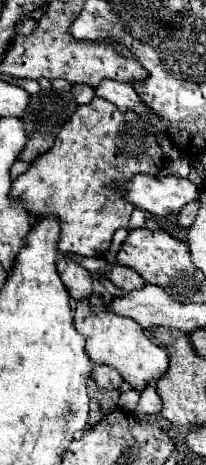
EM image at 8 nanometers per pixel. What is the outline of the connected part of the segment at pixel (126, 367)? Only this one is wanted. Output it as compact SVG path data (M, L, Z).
M83 299L77 301L77 305L75 305L75 327L85 337L85 341L87 341L85 343L85 351L93 359L93 363L97 363L97 365L105 363L109 367L115 367L123 375L123 379L127 383L131 383L131 387L135 387L135 389L147 387L153 379L159 379L167 371L169 357L167 357L165 349L161 345L153 343L145 335L145 329L135 325L135 319L127 319L123 315L115 315L115 311L107 311L107 305L91 305L87 299L85 301Z

